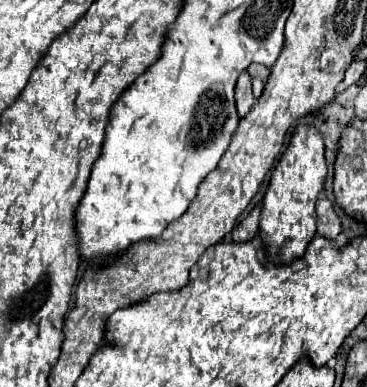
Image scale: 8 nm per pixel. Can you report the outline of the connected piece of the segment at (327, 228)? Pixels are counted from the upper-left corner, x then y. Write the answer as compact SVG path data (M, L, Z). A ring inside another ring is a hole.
M327 198L317 200L317 234L335 240L341 232L341 220L333 208L333 204Z

